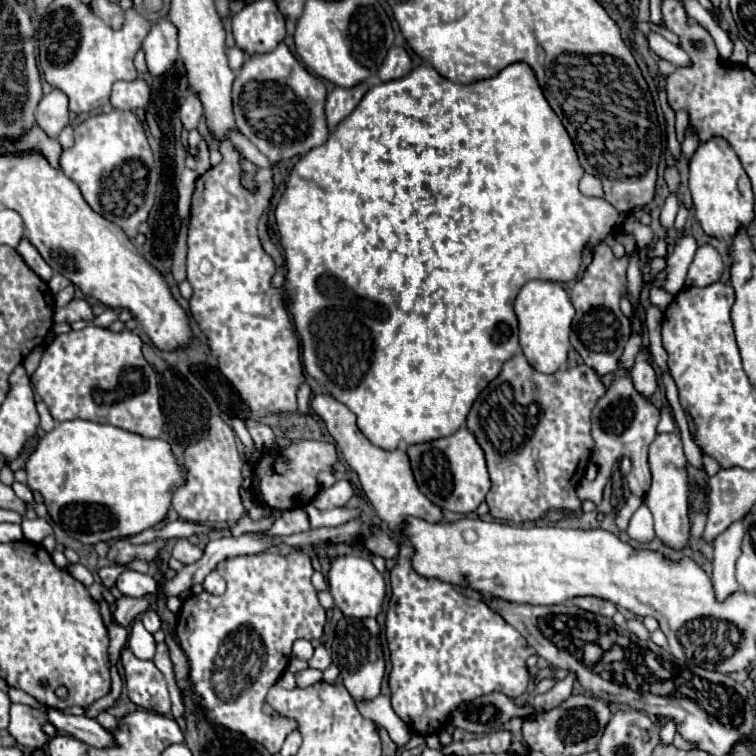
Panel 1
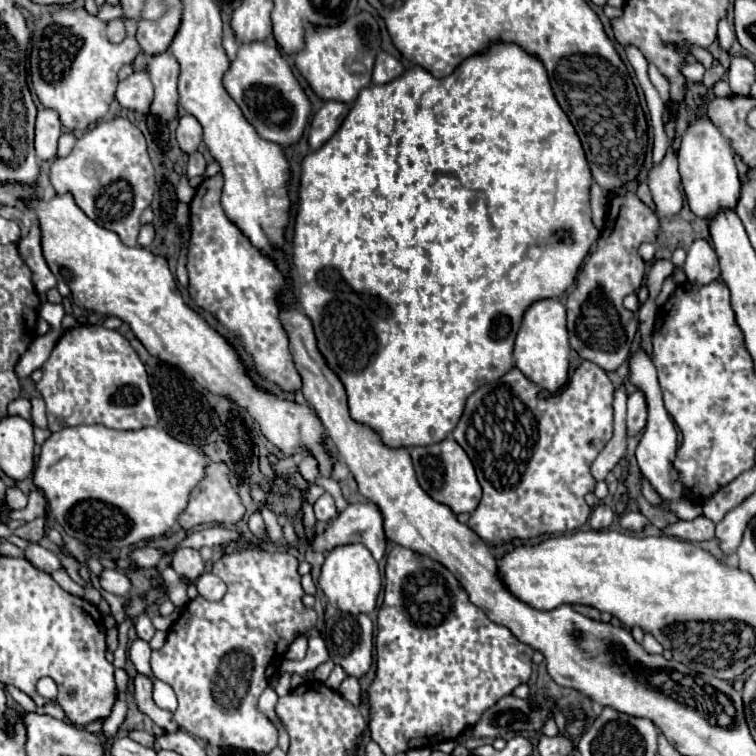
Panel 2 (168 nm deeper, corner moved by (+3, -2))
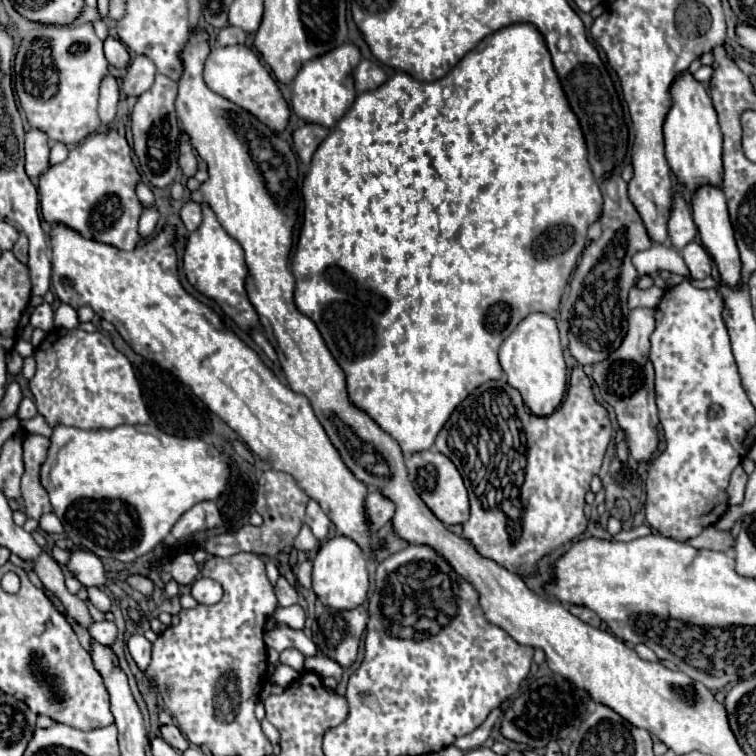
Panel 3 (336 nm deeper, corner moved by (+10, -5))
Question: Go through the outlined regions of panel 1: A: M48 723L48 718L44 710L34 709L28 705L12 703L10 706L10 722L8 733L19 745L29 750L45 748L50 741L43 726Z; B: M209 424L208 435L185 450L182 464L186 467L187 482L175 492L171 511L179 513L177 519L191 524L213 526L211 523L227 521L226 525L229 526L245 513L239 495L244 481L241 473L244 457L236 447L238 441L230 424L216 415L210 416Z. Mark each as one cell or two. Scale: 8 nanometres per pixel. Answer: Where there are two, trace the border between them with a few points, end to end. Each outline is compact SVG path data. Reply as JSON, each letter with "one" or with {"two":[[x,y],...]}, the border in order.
{"A":"one","B":"one"}

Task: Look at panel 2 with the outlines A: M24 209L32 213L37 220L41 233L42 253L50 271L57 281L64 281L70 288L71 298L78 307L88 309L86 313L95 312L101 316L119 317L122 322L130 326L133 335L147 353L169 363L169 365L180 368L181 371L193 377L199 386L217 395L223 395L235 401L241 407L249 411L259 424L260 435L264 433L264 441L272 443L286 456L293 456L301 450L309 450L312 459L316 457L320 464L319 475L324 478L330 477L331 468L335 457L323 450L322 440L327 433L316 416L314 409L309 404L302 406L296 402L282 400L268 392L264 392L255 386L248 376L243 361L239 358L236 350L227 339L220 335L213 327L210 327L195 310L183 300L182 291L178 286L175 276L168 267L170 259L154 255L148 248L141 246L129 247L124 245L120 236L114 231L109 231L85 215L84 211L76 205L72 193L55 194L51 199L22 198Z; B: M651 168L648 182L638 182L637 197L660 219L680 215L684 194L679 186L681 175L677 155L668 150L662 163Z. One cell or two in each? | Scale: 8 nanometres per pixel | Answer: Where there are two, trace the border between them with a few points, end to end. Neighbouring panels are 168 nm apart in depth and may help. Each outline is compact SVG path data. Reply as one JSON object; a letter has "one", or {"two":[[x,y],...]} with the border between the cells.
{"A":"one","B":{"two":[[647,183],[652,198],[656,213]]}}

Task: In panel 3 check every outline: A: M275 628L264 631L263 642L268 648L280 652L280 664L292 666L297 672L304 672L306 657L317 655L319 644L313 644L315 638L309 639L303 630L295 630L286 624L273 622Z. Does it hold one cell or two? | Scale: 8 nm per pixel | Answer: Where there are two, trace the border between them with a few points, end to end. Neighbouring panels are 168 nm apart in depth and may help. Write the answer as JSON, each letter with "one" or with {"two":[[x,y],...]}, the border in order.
{"A":{"two":[[280,653],[286,647],[295,647],[306,656]]}}

